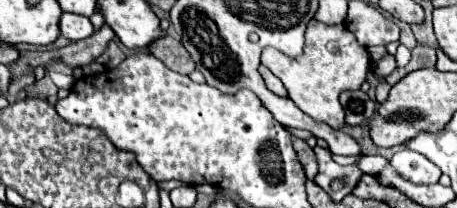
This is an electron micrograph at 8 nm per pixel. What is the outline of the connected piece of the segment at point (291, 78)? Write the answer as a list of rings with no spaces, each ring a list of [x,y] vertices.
[[[312,19],[306,27],[306,45],[300,57],[290,59],[276,49],[264,49],[262,65],[266,65],[284,83],[288,97],[308,117],[326,123],[332,129],[342,129],[346,125],[338,95],[346,89],[358,89],[372,67],[368,51],[358,45],[356,37],[352,37],[352,33],[344,29],[344,25],[326,25],[316,19]]]

